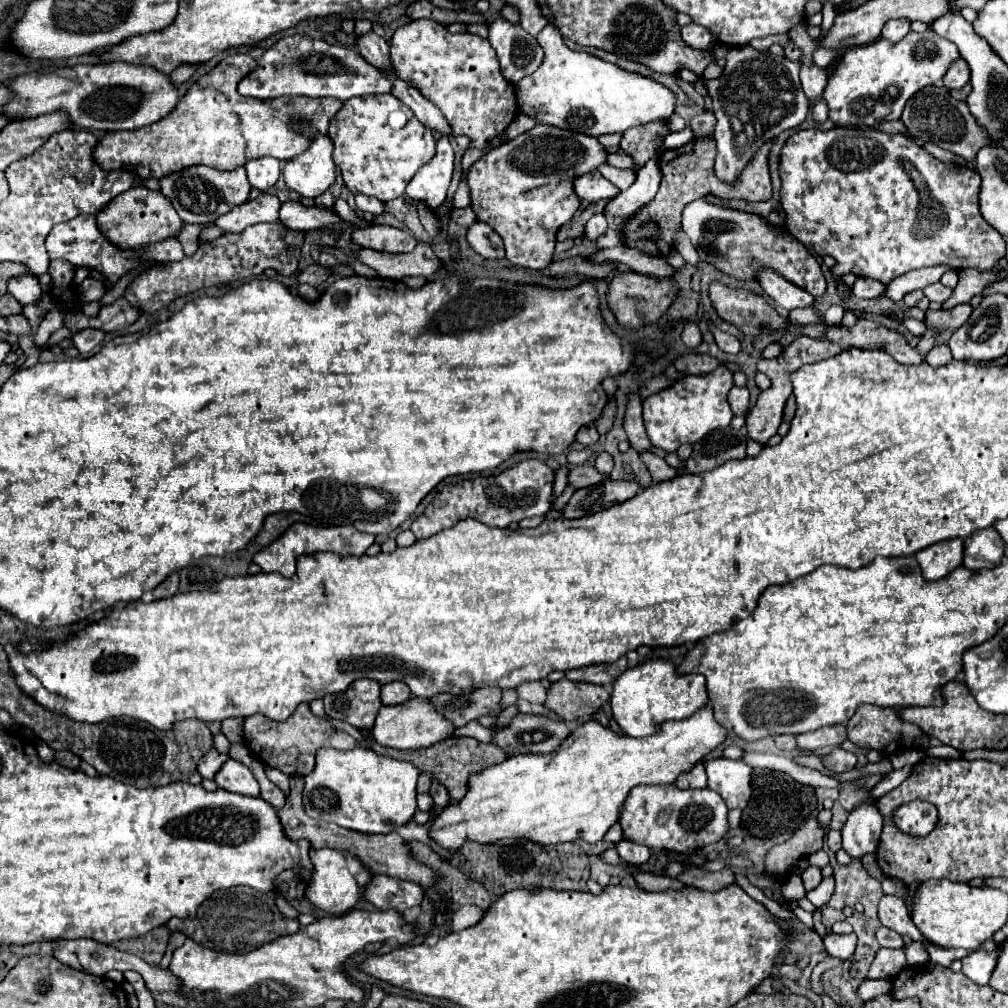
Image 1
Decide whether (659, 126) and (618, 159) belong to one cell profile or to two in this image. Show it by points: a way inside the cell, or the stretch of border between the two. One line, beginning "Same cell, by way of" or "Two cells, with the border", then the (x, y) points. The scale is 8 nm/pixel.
Two cells, with the border (620, 150), (623, 153), (627, 154), (627, 156), (633, 158), (635, 166), (637, 166), (637, 168), (639, 169)

